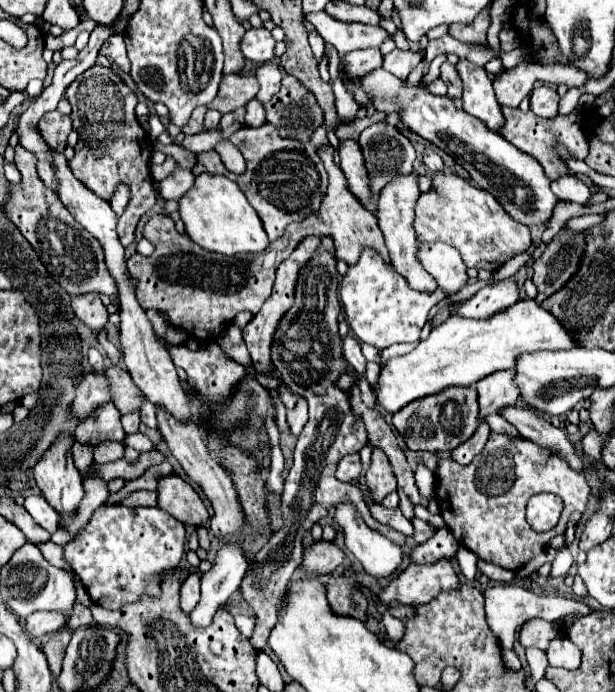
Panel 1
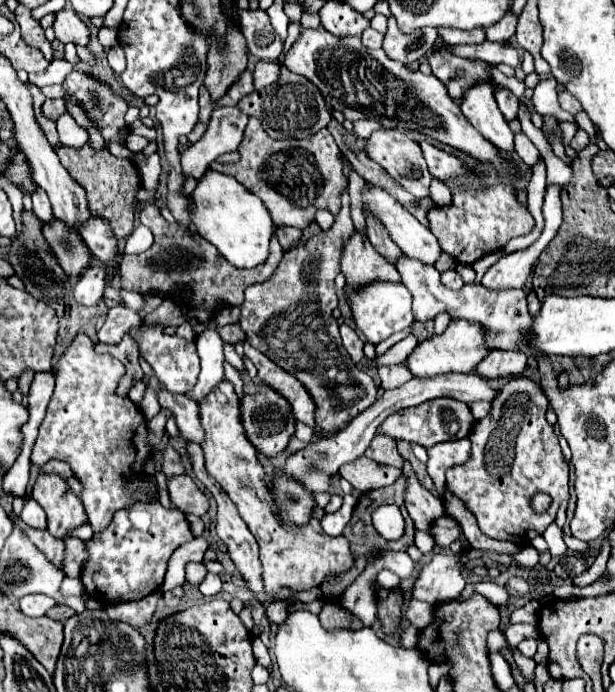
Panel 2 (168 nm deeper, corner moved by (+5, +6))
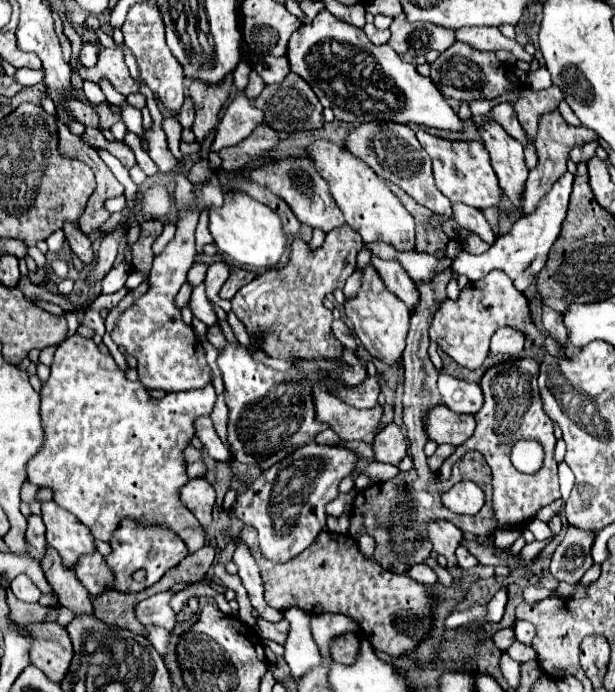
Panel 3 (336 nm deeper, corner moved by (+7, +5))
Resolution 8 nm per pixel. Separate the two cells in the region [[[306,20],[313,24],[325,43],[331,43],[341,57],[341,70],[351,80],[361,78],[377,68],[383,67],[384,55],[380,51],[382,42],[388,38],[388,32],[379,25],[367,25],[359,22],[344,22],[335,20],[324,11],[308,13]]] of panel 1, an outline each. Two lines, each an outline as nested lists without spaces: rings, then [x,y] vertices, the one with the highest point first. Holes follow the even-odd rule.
[[[324,11],[308,13],[306,20],[313,24],[325,43],[331,43],[339,56],[367,47],[381,47],[388,32],[379,25],[335,20]]]
[[[380,47],[360,48],[341,57],[341,70],[351,80],[355,80],[383,67],[383,61],[384,55],[382,55]]]

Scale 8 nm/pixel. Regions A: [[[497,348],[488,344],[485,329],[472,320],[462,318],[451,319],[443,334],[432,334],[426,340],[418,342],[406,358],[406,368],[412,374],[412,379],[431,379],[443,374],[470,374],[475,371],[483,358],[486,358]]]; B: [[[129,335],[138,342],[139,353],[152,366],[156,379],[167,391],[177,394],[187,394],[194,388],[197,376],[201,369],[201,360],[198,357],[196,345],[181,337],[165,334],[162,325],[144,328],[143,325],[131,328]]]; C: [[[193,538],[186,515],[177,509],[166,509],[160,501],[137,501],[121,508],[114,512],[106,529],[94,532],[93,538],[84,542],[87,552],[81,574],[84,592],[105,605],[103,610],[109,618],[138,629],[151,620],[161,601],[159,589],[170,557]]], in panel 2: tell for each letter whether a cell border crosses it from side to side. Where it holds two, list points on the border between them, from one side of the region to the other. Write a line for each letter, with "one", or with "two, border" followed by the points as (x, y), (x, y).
A: one
B: one
C: two, border (158, 591), (155, 590), (136, 600), (105, 605)

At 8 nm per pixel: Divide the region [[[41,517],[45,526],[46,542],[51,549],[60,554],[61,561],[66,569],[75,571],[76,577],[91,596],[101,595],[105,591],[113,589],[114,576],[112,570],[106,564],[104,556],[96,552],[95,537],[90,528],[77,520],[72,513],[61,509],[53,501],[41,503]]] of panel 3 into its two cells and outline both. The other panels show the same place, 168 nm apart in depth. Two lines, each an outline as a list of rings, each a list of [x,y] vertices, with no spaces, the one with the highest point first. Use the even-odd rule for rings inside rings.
[[[47,501],[41,503],[41,517],[46,542],[60,554],[66,569],[73,570],[80,557],[96,552],[95,537],[90,528],[69,511],[61,509],[53,501]]]
[[[99,552],[80,557],[73,570],[91,596],[101,595],[113,589],[113,572]]]

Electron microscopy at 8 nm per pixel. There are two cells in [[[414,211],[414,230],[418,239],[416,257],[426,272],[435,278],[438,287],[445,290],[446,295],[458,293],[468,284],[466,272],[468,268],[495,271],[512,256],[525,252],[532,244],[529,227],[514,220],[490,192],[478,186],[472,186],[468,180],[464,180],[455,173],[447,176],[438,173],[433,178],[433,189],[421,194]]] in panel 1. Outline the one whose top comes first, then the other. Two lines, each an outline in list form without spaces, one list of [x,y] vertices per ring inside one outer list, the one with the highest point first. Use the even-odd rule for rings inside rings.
[[[438,173],[433,178],[433,189],[421,194],[421,197],[416,202],[414,211],[414,230],[418,241],[428,243],[446,242],[449,246],[455,247],[461,255],[466,268],[495,271],[501,268],[512,256],[525,252],[532,244],[529,227],[514,220],[490,192],[478,186],[472,186],[468,180],[464,180],[464,178],[457,176],[455,173],[447,176],[443,173]]]
[[[418,241],[416,257],[446,295],[458,293],[468,284],[468,268],[455,247],[446,242]]]

